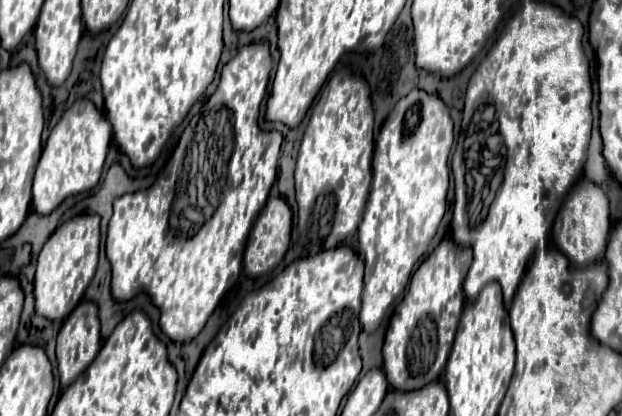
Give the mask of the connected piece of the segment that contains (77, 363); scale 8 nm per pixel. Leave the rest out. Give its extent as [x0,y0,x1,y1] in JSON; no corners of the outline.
[56,301,102,389]

